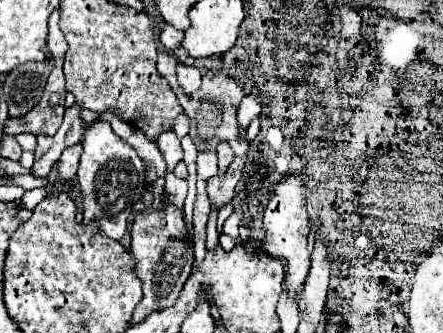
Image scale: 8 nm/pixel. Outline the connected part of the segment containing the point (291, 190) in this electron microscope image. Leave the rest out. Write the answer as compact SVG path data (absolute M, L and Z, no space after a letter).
M290 175L282 183L276 185L276 191L264 211L264 237L266 243L262 249L270 253L270 257L284 257L288 261L286 271L286 285L290 289L290 295L298 295L298 291L304 285L304 279L310 269L310 249L308 249L308 233L310 233L310 219L306 209L306 185L302 177Z

